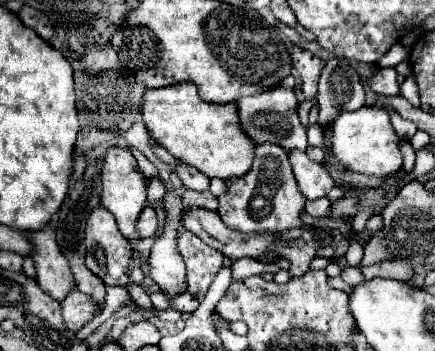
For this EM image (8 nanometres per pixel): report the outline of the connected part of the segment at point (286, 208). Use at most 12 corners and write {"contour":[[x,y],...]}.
{"contour":[[255,148],[225,180],[219,216],[237,232],[303,226],[285,148]]}

